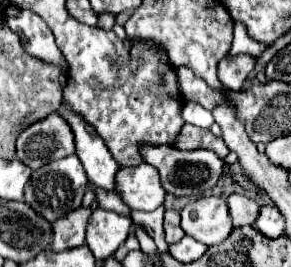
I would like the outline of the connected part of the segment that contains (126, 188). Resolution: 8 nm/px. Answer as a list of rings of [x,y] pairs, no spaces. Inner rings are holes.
[[[147,163],[119,167],[115,175],[115,193],[135,211],[155,211],[165,199],[157,169]]]

